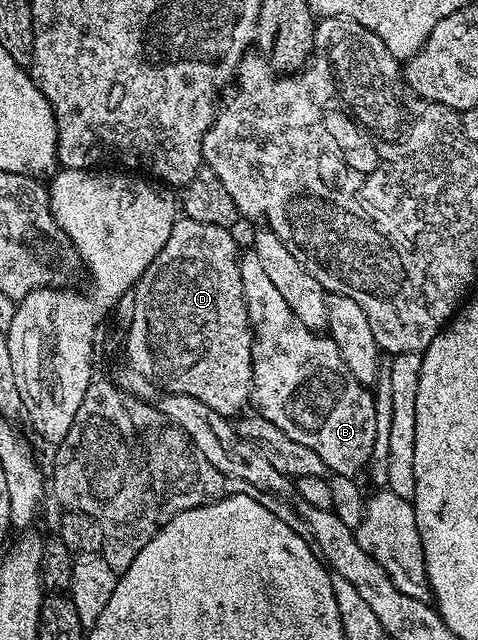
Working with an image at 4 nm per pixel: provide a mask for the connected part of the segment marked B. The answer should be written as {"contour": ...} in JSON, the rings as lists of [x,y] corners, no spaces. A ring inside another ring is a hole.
{"contour":[[[243,252],[239,255],[241,268],[241,288],[245,296],[245,304],[251,321],[253,341],[251,359],[253,360],[253,384],[251,385],[251,401],[254,413],[260,414],[269,424],[277,424],[289,440],[297,440],[297,444],[305,444],[305,448],[313,448],[321,460],[325,460],[331,474],[358,475],[358,470],[368,465],[373,452],[373,440],[377,436],[377,428],[381,418],[375,411],[375,398],[372,391],[359,383],[345,368],[345,360],[341,360],[341,352],[337,344],[329,336],[310,330],[297,316],[293,316],[293,308],[285,304],[281,292],[273,288],[269,276],[261,268],[261,260],[257,260],[254,252]]]}

